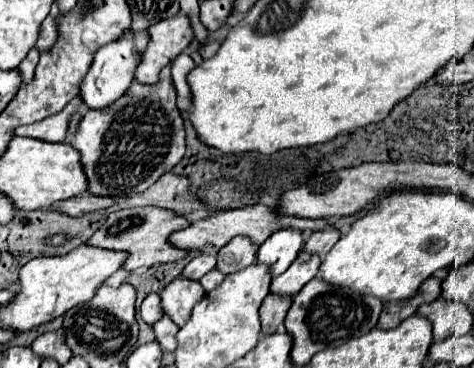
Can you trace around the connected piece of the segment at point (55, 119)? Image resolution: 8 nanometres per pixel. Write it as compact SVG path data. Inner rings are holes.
M74 97L72 103L68 103L64 107L64 111L60 111L58 115L46 117L46 119L42 119L38 123L32 123L32 125L22 125L22 127L16 129L16 135L40 139L40 141L46 141L46 143L64 143L66 141L68 119L76 111L78 105L80 105L80 99Z

